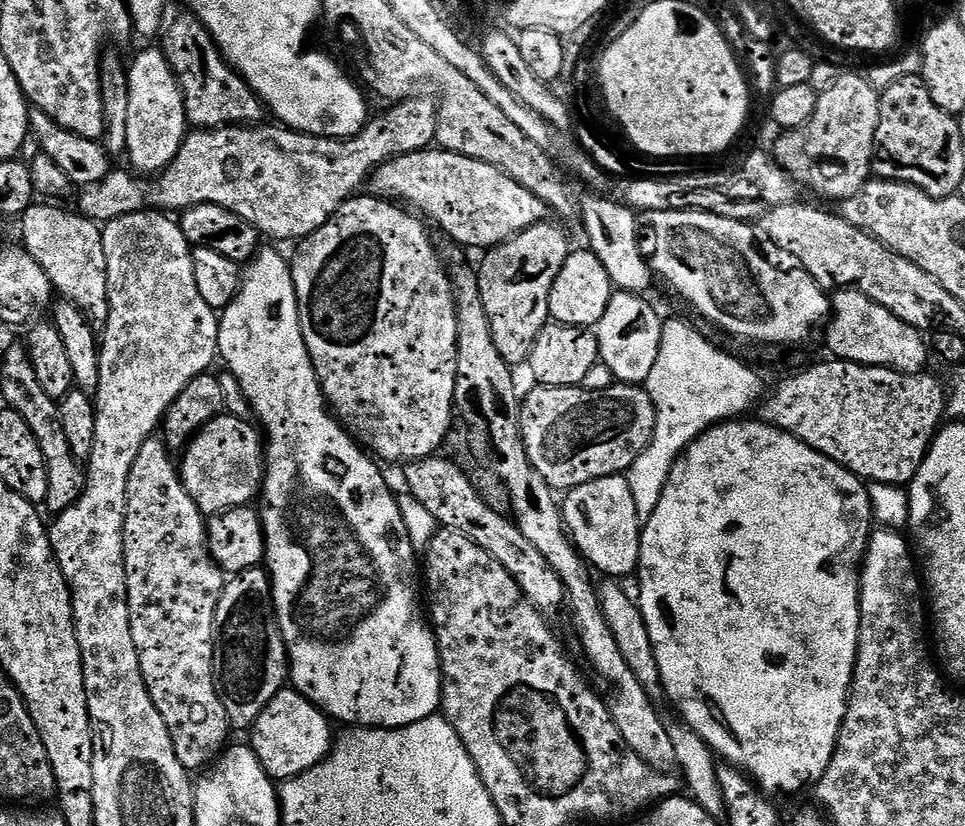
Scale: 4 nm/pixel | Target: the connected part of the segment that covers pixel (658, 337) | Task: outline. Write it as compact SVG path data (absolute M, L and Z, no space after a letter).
M619 290L613 291L610 302L606 306L606 314L602 314L599 324L594 328L600 342L600 358L603 367L608 367L616 375L617 381L626 384L643 385L647 381L650 370L654 370L654 361L658 359L658 346L662 342L664 320L644 300L646 299L643 295Z

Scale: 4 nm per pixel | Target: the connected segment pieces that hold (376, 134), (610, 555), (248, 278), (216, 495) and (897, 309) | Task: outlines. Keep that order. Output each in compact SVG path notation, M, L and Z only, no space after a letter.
M414 96L407 100L406 104L400 104L397 108L391 110L386 118L371 119L365 125L363 131L358 135L352 137L322 137L314 136L305 132L293 132L293 130L284 126L275 126L276 128L262 128L263 126L246 126L240 124L232 124L224 130L221 134L216 132L194 132L191 131L185 138L179 154L169 165L163 174L150 196L151 203L156 205L160 200L197 200L199 204L217 204L226 210L230 210L243 217L248 224L255 225L257 231L264 235L273 236L276 240L293 240L299 242L307 239L308 236L314 234L324 223L326 223L331 216L338 211L345 201L353 197L360 189L358 189L362 182L367 178L368 174L378 167L381 167L385 162L397 158L397 156L404 156L406 153L420 151L423 148L429 147L436 139L437 120L438 120L438 106L430 98L422 96Z
M616 473L592 479L569 489L565 496L562 500L564 523L587 563L611 579L622 580L624 576L633 575L640 562L642 516L627 477Z
M261 247L255 253L254 259L247 265L247 267L249 266L248 273L245 276L243 273L236 295L226 305L219 317L218 356L221 361L224 359L228 363L233 378L240 383L245 398L252 403L257 418L264 423L262 428L266 433L268 443L266 448L266 475L262 489L262 500L268 503L268 516L266 512L263 517L266 571L271 577L271 603L274 605L276 618L280 622L280 632L284 636L284 644L288 647L290 684L333 721L339 722L341 720L344 724L356 724L352 726L363 726L364 728L405 728L414 722L424 720L427 716L437 715L441 711L441 697L444 694L445 683L436 633L430 627L429 621L424 616L424 620L420 617L420 608L416 605L416 584L412 581L414 549L408 538L398 500L395 500L387 492L388 484L384 481L383 474L380 473L379 466L381 467L381 465L351 435L348 437L340 429L341 421L326 407L324 391L320 386L320 377L316 375L316 365L311 360L311 354L308 352L307 344L303 338L299 318L299 302L296 297L295 284L292 281L292 269L289 261L287 259L284 261L274 249L263 248Z
M229 412L219 414L208 425L197 433L187 445L188 450L180 460L181 480L187 486L189 492L196 498L201 512L206 516L220 515L232 508L247 507L250 502L248 496L252 494L252 472L246 468L246 476L240 480L240 464L254 464L258 462L258 450L264 446L261 431L257 430L244 419L232 416Z
M799 200L769 207L760 225L761 233L776 241L780 249L802 257L801 267L807 269L821 288L830 290L834 285L838 288L857 286L859 291L886 306L921 332L927 329L928 324L935 323L936 306L942 302L944 285L915 262L887 248L851 220L835 211L828 212L804 203Z

